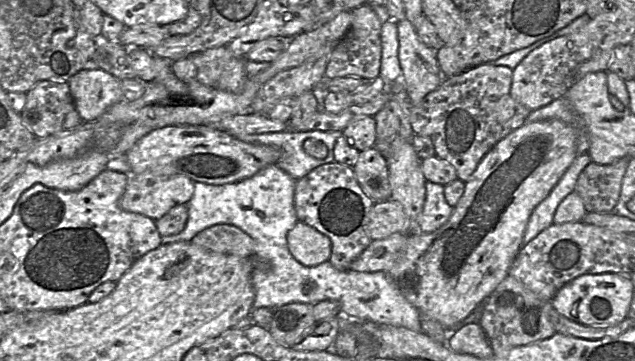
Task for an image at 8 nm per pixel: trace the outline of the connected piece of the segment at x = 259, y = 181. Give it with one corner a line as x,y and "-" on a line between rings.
276,165
267,166
255,175
238,182
209,185
195,183
192,198
187,203
188,219
185,228
178,234
162,237
162,244
171,244
191,239
208,227
217,224
231,224
239,227
255,241
254,256
257,260
271,265
269,271
252,270
251,282
255,290
254,308
275,308
290,303
315,305
324,300
335,300
341,305
341,313
346,319
360,322
373,322
377,325
393,325
421,331
420,312
399,289
386,272
339,271
327,261
317,266
304,266
290,253
287,243
288,232
299,221
295,211
295,189
297,179

